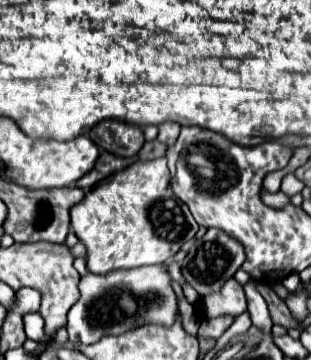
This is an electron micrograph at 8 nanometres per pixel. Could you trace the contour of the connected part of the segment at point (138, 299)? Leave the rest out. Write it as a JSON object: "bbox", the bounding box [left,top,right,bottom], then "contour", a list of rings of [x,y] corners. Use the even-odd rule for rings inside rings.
{"bbox":[67,266,177,344],"contour":[[[139,266],[131,270],[115,270],[113,274],[87,274],[79,282],[81,298],[67,316],[69,340],[81,344],[99,342],[105,334],[125,334],[145,324],[171,326],[177,318],[177,298],[171,288],[171,276],[165,266]]]}

